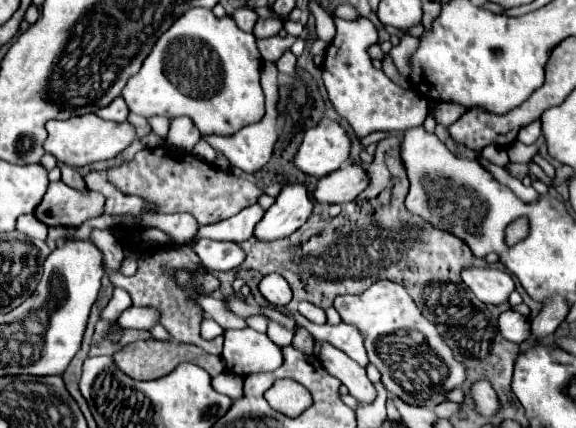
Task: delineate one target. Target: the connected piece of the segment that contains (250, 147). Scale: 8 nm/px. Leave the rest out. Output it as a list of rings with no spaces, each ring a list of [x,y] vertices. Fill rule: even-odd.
[[[263,61],[262,64],[265,64],[261,68],[261,77],[260,83],[265,95],[265,109],[264,117],[258,121],[258,123],[252,123],[252,125],[246,125],[246,127],[242,127],[240,131],[236,131],[234,135],[228,135],[228,137],[220,137],[220,135],[210,135],[210,137],[204,137],[216,151],[220,151],[220,153],[224,153],[226,155],[226,159],[234,165],[234,167],[238,167],[238,169],[242,169],[244,173],[256,173],[258,169],[262,169],[266,163],[268,163],[268,159],[270,159],[270,155],[272,155],[272,149],[274,149],[274,143],[276,143],[276,139],[278,139],[278,131],[276,131],[276,117],[278,117],[278,70],[276,65],[270,61]]]

